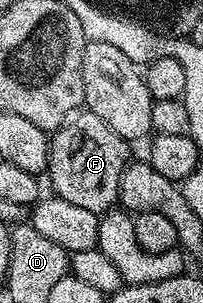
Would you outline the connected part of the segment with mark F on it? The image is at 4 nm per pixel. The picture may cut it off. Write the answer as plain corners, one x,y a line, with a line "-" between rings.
89,109
72,114
58,130
50,135
50,139
51,151
45,174
46,177
51,177
51,186
55,189
52,191
58,197
69,200
69,204
77,204
80,208
85,208
88,212
100,216
106,215
106,210
111,205
114,207
119,200
121,176
129,161
127,141
121,136
117,136
117,132
113,132
109,128
109,124
105,124
105,120
101,120
101,116
97,116

